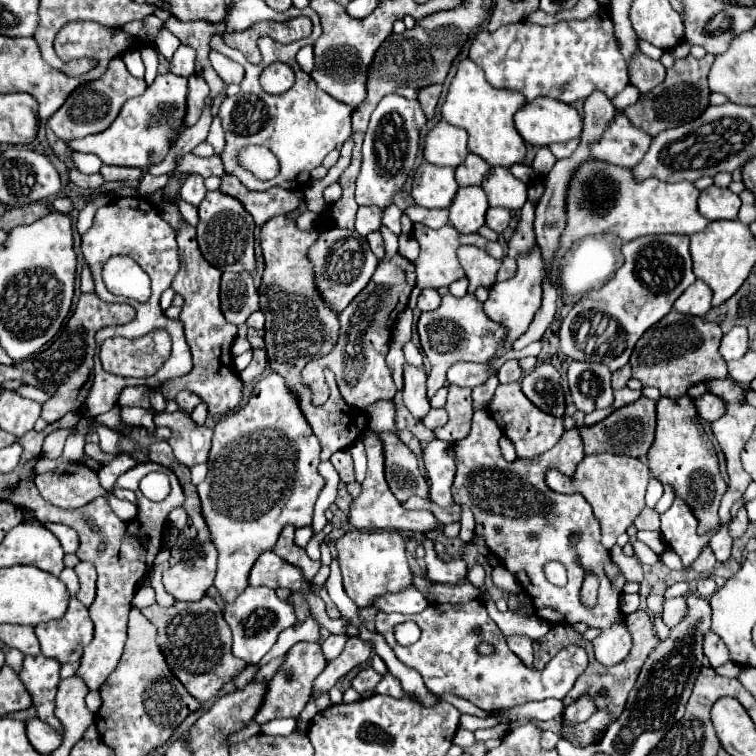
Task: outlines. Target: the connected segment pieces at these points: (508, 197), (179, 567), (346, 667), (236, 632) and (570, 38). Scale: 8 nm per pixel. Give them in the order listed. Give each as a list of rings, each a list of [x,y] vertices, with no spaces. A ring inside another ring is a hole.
[[[493,167],[489,179],[481,183],[491,207],[507,207],[519,211],[527,199],[527,185],[513,177],[505,167]]]
[[[205,543],[193,553],[189,565],[177,563],[163,571],[163,585],[175,601],[199,601],[205,591],[213,585],[217,571],[217,549],[213,543]]]
[[[349,637],[341,655],[337,659],[327,661],[323,673],[313,681],[313,697],[329,693],[329,689],[337,683],[339,677],[343,677],[351,669],[363,665],[369,657],[371,657],[371,643],[367,643],[359,637]]]
[[[245,587],[241,595],[233,603],[225,603],[223,619],[233,631],[233,655],[247,661],[249,665],[257,665],[261,657],[273,647],[277,635],[295,623],[295,611],[291,605],[281,601],[273,589],[269,587]]]
[[[603,7],[585,21],[565,21],[543,27],[523,19],[503,25],[497,31],[479,29],[471,37],[469,59],[485,71],[493,87],[515,89],[527,101],[553,97],[563,103],[575,103],[585,99],[593,89],[613,99],[627,85],[627,65],[615,45],[613,23]]]

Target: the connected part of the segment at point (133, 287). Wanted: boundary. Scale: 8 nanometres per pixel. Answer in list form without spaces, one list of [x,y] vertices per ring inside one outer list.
[[[127,255],[111,257],[103,266],[102,276],[107,289],[115,295],[137,301],[147,301],[151,295],[149,275]]]

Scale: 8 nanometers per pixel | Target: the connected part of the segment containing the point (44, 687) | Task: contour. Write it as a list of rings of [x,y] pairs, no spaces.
[[[35,655],[35,657],[25,657],[23,669],[19,673],[19,679],[23,681],[25,689],[29,691],[33,699],[33,707],[37,711],[37,717],[45,723],[49,723],[55,731],[63,735],[63,727],[59,719],[53,715],[55,707],[55,693],[57,693],[57,683],[59,683],[59,669],[61,665],[55,659]]]

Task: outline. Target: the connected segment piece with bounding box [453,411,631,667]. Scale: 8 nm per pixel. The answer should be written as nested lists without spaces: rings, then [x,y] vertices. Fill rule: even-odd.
[[[475,411],[471,419],[471,431],[465,439],[455,443],[455,459],[457,459],[457,473],[453,481],[453,501],[457,505],[467,505],[473,515],[475,515],[475,533],[485,539],[489,553],[495,555],[509,573],[517,577],[517,581],[523,585],[523,591],[529,593],[537,617],[541,617],[547,623],[577,623],[583,622],[589,627],[601,629],[601,635],[593,639],[593,651],[595,659],[605,665],[613,667],[621,663],[629,651],[631,651],[631,635],[625,627],[625,621],[621,621],[621,611],[619,611],[619,597],[623,591],[625,577],[621,571],[615,567],[611,561],[609,551],[601,545],[601,533],[599,533],[599,523],[585,501],[583,495],[559,495],[549,491],[549,487],[543,483],[543,471],[549,467],[557,467],[561,473],[567,477],[573,477],[573,471],[577,469],[577,463],[585,457],[583,453],[583,439],[577,427],[566,431],[560,441],[543,455],[537,455],[533,459],[515,459],[513,463],[505,461],[505,457],[499,451],[499,437],[503,431],[495,423],[495,419],[487,411]],[[549,561],[559,561],[567,569],[567,585],[557,587],[547,581],[545,577],[545,563]],[[587,573],[593,573],[599,577],[599,603],[595,609],[585,609],[579,603],[579,589]]]

